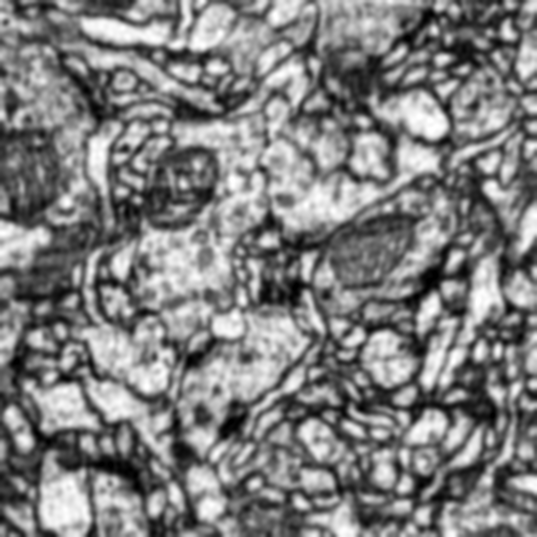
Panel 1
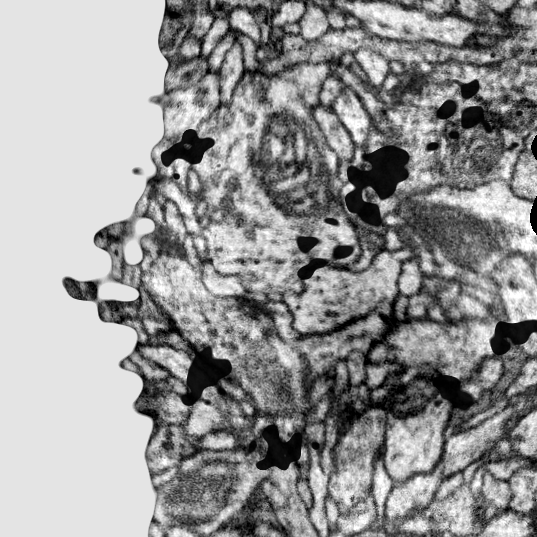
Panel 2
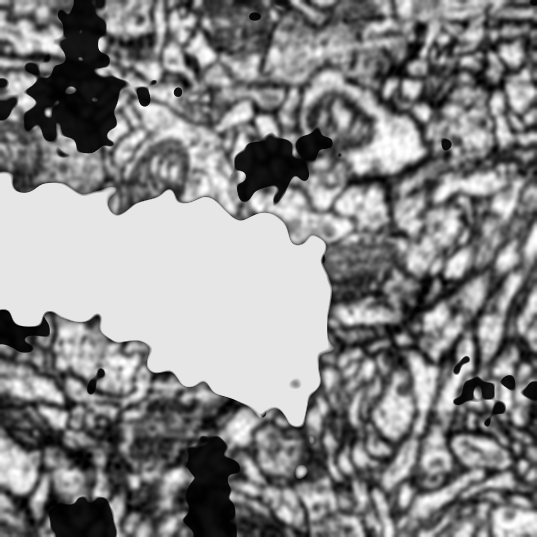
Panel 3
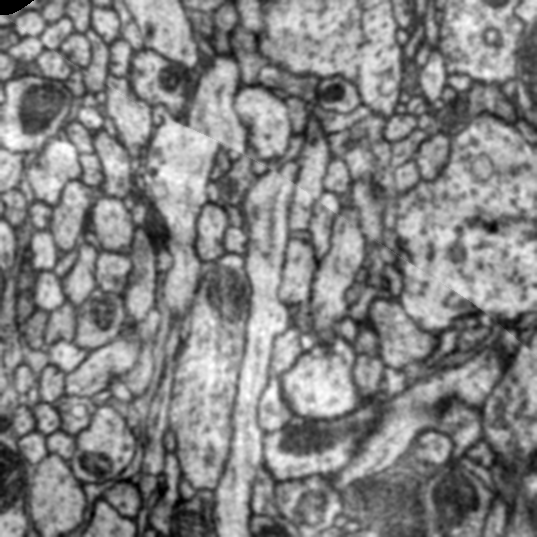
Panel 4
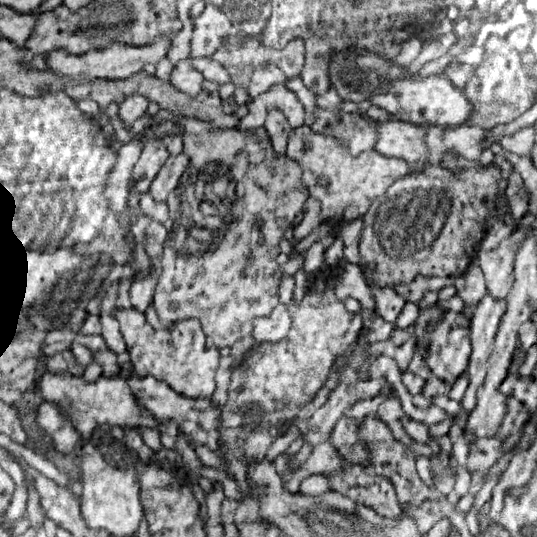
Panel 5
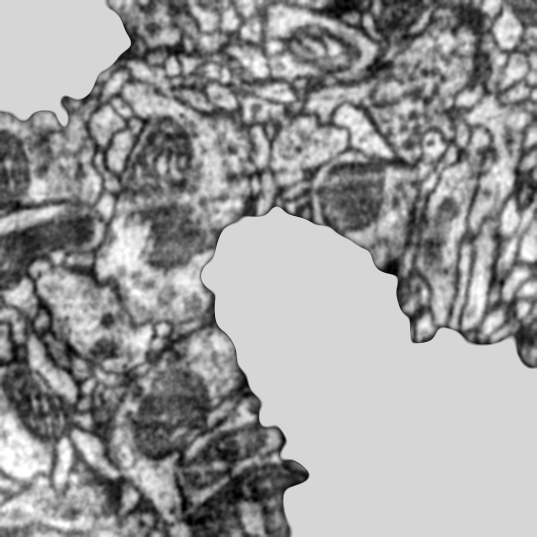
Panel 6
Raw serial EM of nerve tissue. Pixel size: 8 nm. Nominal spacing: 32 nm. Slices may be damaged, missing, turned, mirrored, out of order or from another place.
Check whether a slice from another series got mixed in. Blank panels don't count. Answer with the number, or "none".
4

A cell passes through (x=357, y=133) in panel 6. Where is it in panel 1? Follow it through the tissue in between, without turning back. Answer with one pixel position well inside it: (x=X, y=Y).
(x=371, y=155)

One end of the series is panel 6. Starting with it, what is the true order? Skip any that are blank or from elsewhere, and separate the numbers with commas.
6, 3, 2, 5, 1

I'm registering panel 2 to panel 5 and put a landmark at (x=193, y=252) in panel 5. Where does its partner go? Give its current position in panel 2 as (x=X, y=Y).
(x=309, y=211)

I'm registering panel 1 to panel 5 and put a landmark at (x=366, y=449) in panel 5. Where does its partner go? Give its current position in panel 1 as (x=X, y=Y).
(x=307, y=446)

